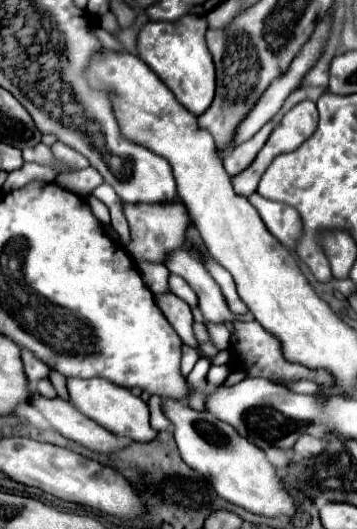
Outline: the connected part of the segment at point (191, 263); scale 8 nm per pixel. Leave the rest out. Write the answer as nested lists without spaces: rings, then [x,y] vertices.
[[[179,249],[165,261],[165,267],[171,273],[181,275],[197,293],[199,297],[199,309],[209,323],[235,323],[235,321],[249,321],[253,319],[251,313],[247,315],[237,315],[229,309],[221,287],[215,283],[215,279],[209,275],[209,271],[203,267],[199,259],[195,259],[189,251]]]

